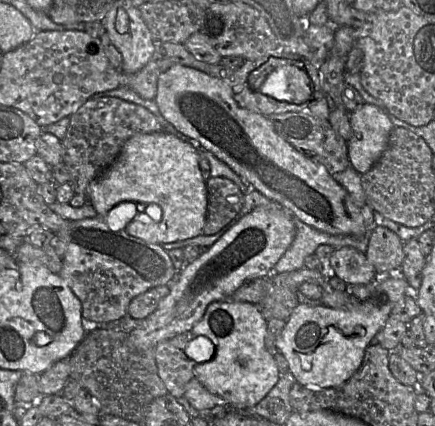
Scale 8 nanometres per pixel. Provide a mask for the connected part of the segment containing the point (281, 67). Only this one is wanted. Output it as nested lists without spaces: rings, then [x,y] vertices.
[[[271,57],[268,62],[258,67],[249,77],[249,86],[254,91],[273,97],[279,101],[288,100],[290,86],[297,87],[301,102],[310,98],[308,82],[310,77],[296,65],[289,65],[283,59]]]

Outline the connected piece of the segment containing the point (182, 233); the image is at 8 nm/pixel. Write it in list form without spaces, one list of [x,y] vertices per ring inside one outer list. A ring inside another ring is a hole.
[[[165,131],[134,135],[126,141],[116,160],[99,177],[94,179],[89,184],[87,203],[90,203],[94,207],[94,209],[98,214],[97,216],[106,217],[105,221],[107,221],[107,215],[108,215],[108,221],[110,221],[109,218],[111,216],[112,218],[117,217],[117,214],[119,214],[120,212],[123,212],[123,213],[125,213],[126,211],[132,212],[132,219],[125,226],[126,232],[133,237],[142,239],[152,244],[161,245],[164,243],[172,243],[172,242],[187,240],[187,239],[199,236],[203,234],[203,227],[205,225],[206,214],[207,214],[207,204],[208,204],[208,194],[207,194],[206,182],[202,177],[200,167],[199,167],[198,152],[191,144]],[[150,204],[156,204],[161,208],[162,217],[158,222],[154,221],[152,218],[150,218],[150,216],[146,212],[144,212],[144,210],[146,209],[146,205],[150,205]]]

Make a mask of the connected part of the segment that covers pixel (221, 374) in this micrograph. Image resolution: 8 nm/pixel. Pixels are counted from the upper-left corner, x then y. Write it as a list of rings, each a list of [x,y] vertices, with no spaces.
[[[233,300],[213,302],[191,331],[192,339],[206,336],[215,346],[212,360],[195,364],[194,377],[231,407],[250,409],[263,400],[277,384],[279,368],[265,342],[267,321],[256,305]]]

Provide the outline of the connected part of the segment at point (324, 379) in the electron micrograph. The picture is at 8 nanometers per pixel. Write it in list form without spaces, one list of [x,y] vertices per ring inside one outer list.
[[[396,271],[377,277],[371,296],[354,311],[299,304],[286,321],[275,346],[287,360],[297,383],[307,388],[339,386],[360,367],[371,340],[384,327],[395,303],[406,295],[417,299],[417,291]]]

